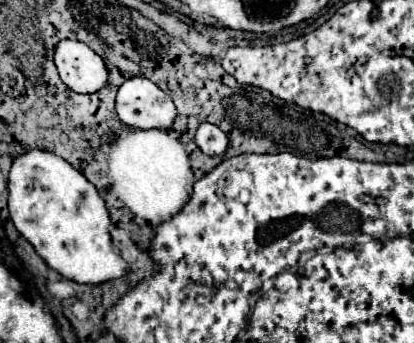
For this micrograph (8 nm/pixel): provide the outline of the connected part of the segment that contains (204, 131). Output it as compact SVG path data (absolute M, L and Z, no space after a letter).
M202 123L196 131L196 145L210 157L224 155L228 149L228 135L212 123Z

